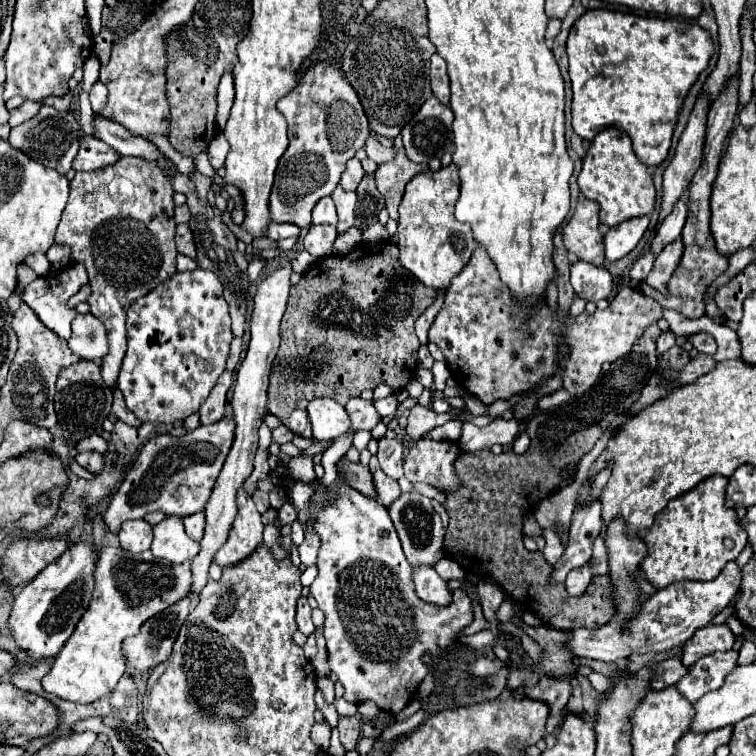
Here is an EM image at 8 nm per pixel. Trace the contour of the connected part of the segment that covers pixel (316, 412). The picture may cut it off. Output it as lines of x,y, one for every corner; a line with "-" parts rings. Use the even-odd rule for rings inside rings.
333,398
311,400
307,404
307,414
317,440
335,440
351,426
345,408

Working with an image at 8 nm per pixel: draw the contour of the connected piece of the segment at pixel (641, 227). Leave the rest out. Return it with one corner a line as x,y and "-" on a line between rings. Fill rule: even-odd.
639,216
611,228
605,234
605,258
609,262
615,262
627,256
643,238
647,226
649,226
649,216

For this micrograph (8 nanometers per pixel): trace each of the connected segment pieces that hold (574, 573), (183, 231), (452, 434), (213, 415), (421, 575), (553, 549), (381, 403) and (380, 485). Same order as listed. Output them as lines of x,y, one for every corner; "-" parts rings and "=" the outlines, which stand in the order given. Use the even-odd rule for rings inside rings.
581,566
581,568
571,570
571,574
569,574
567,580
565,580
567,592
569,592
571,596
581,596
581,594
587,590
591,578
593,578
593,574
591,574
591,568
589,568
589,566
=
179,224
177,226
177,236
175,236
175,242
177,242
177,250
189,258
197,258
197,250
195,250
195,238
193,238
193,232
189,228
189,224
=
451,420
451,422
445,422
443,426
431,430
431,432
425,434
423,438
441,440
441,442
457,442
459,436
461,436
461,426
463,426
461,420
=
225,370
215,388
211,390
207,402
203,402
203,406
199,408
199,414
201,414
201,424
213,424
217,420
223,418
225,414
225,402
227,402
227,390
231,386
231,380
233,380
233,372
231,370
=
415,566
413,568
413,584
417,596
425,602
447,606
451,602
451,592
447,590
447,582
441,580
433,566
=
545,528
543,536
545,536
545,540
547,540
547,546
545,546
545,558
551,560
553,564
557,564
557,560
559,560
564,553
564,547
553,530
547,530
547,528
=
391,394
391,396
383,398
383,400
377,400
375,408
377,408
377,412
381,416
393,416
395,410
397,410
397,398
395,398
395,394
=
371,456
369,468
371,468
371,474
373,474
375,488
377,488
377,494
379,494
381,504
383,504
383,506
389,506
389,504
401,494
401,488
399,488
399,484
397,484
397,480
389,478
387,474
383,474
383,470
379,470
377,456

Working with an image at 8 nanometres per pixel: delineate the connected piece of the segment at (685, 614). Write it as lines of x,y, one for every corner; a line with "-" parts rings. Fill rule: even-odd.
729,562
723,572
709,582
675,582
667,588
657,590
653,596
649,596
641,612
635,616
635,620
623,624
617,618
611,618
601,628
575,628
571,630
567,638
567,650
575,656
595,658
603,662
617,662
633,652
645,654
645,652
665,652
675,646
685,644
699,628
707,626
735,596
741,584
741,570
735,562

